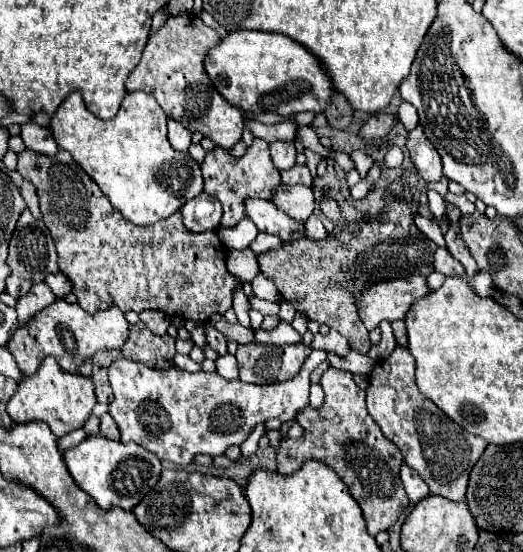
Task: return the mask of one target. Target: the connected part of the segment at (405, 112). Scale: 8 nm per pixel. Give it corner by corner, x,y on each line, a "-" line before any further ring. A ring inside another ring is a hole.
403,101
399,107
399,121
405,125
407,131
411,131
417,125
417,110
415,107

